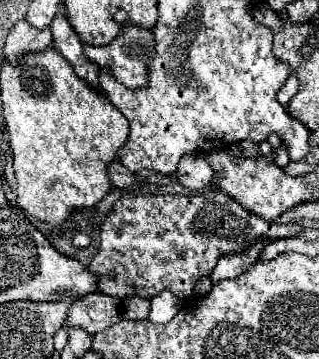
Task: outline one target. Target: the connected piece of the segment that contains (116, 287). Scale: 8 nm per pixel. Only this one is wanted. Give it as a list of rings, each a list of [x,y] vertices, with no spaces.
[[[203,191],[191,197],[123,193],[101,223],[99,251],[89,271],[97,273],[98,289],[105,295],[151,299],[169,289],[175,297],[187,299],[195,283],[203,275],[211,275],[221,255],[245,249],[261,235],[265,239],[287,239],[301,229],[297,223],[267,223],[219,191]]]

